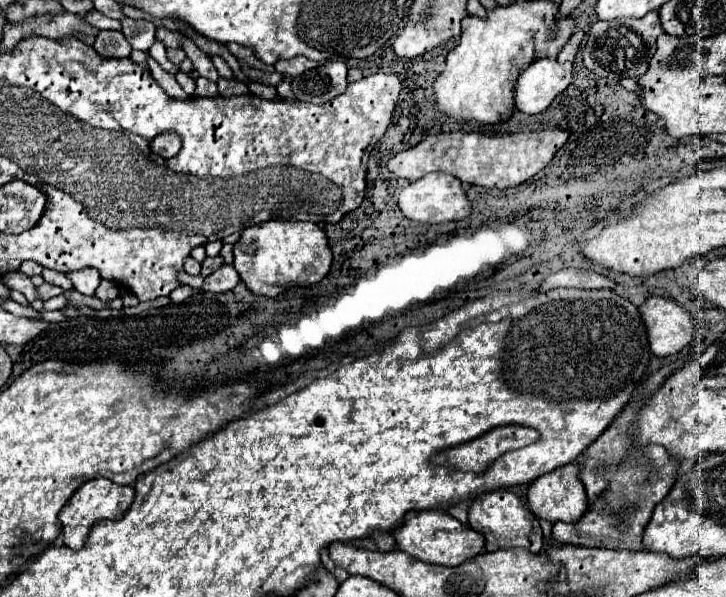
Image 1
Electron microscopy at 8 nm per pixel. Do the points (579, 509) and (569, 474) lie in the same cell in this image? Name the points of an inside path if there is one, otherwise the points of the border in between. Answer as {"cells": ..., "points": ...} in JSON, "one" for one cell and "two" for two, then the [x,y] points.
{"cells":"one","points":[[576,497]]}

